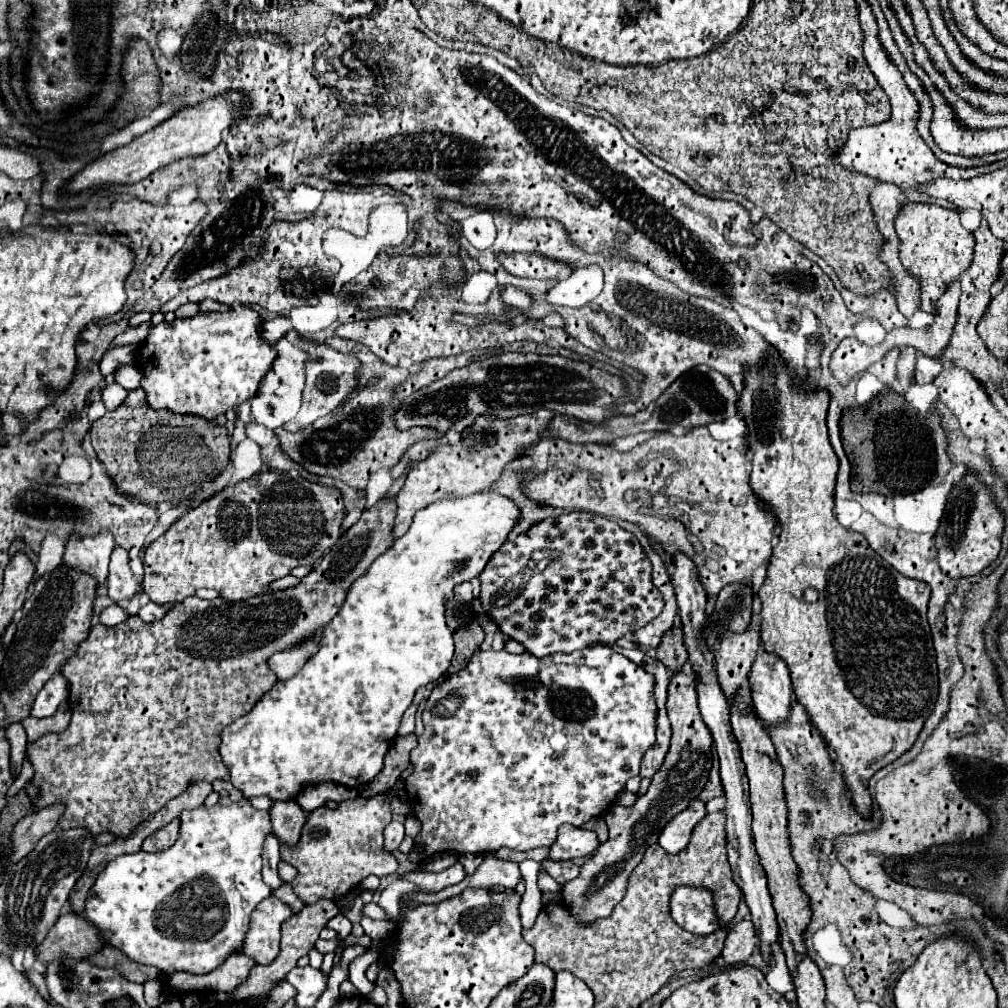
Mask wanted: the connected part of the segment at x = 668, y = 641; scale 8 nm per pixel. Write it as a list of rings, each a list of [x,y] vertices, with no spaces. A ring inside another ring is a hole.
[[[673,627],[671,633],[663,637],[663,645],[659,645],[655,659],[667,665],[667,669],[673,673],[683,671],[687,663],[687,651],[683,649],[683,633],[679,633],[679,627]]]

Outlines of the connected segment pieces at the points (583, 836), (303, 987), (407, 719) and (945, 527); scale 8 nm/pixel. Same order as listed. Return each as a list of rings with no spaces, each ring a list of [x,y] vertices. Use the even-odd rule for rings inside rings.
[[[561,825],[557,831],[557,839],[549,849],[551,861],[569,861],[577,857],[587,857],[595,853],[599,847],[595,831],[573,827],[573,825]]]
[[[311,965],[291,969],[285,979],[297,991],[295,995],[297,1007],[313,1007],[327,989],[327,973],[323,973],[321,969],[313,969]]]
[[[411,705],[411,707],[405,711],[403,721],[401,721],[401,727],[399,727],[399,731],[397,731],[399,737],[407,737],[407,735],[411,735],[411,733],[415,731],[415,711],[417,711],[415,705]]]
[[[965,475],[961,485],[949,495],[945,515],[935,535],[935,545],[939,549],[939,567],[945,575],[959,579],[969,577],[983,571],[999,553],[1001,549],[1001,531],[1003,531],[1003,517],[995,509],[989,491],[973,479],[973,475]]]

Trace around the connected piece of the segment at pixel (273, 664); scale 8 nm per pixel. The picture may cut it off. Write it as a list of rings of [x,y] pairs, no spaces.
[[[311,639],[303,643],[299,649],[293,649],[287,653],[275,653],[269,661],[269,669],[277,673],[279,679],[293,677],[303,667],[303,661],[311,657],[311,653],[315,653],[315,645],[317,645],[317,639]]]

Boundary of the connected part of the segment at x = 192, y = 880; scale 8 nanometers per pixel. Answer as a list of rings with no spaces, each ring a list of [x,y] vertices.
[[[249,799],[231,805],[197,807],[181,813],[179,839],[173,847],[159,853],[121,855],[99,873],[87,901],[85,917],[93,921],[105,941],[121,949],[129,959],[153,965],[171,975],[173,971],[187,971],[195,975],[211,973],[231,953],[241,949],[247,933],[251,911],[271,895],[271,889],[261,879],[261,851],[271,833],[269,811],[255,809]]]

